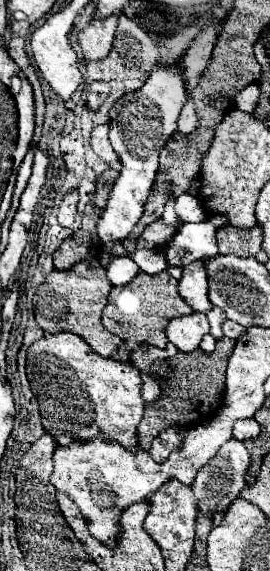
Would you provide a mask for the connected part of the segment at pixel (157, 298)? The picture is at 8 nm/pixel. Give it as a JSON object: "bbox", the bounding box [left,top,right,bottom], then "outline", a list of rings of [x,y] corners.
{"bbox":[102,272,192,362],"outline":[[[138,272],[132,282],[124,286],[114,286],[108,296],[108,304],[102,312],[102,324],[106,330],[110,330],[122,340],[122,346],[118,346],[118,350],[110,358],[118,362],[130,362],[132,352],[140,346],[150,344],[156,348],[166,348],[168,322],[172,318],[192,314],[190,306],[186,306],[186,302],[182,302],[182,298],[178,298],[176,292],[178,292],[178,280],[174,280],[166,272],[154,274],[154,276]]]}

